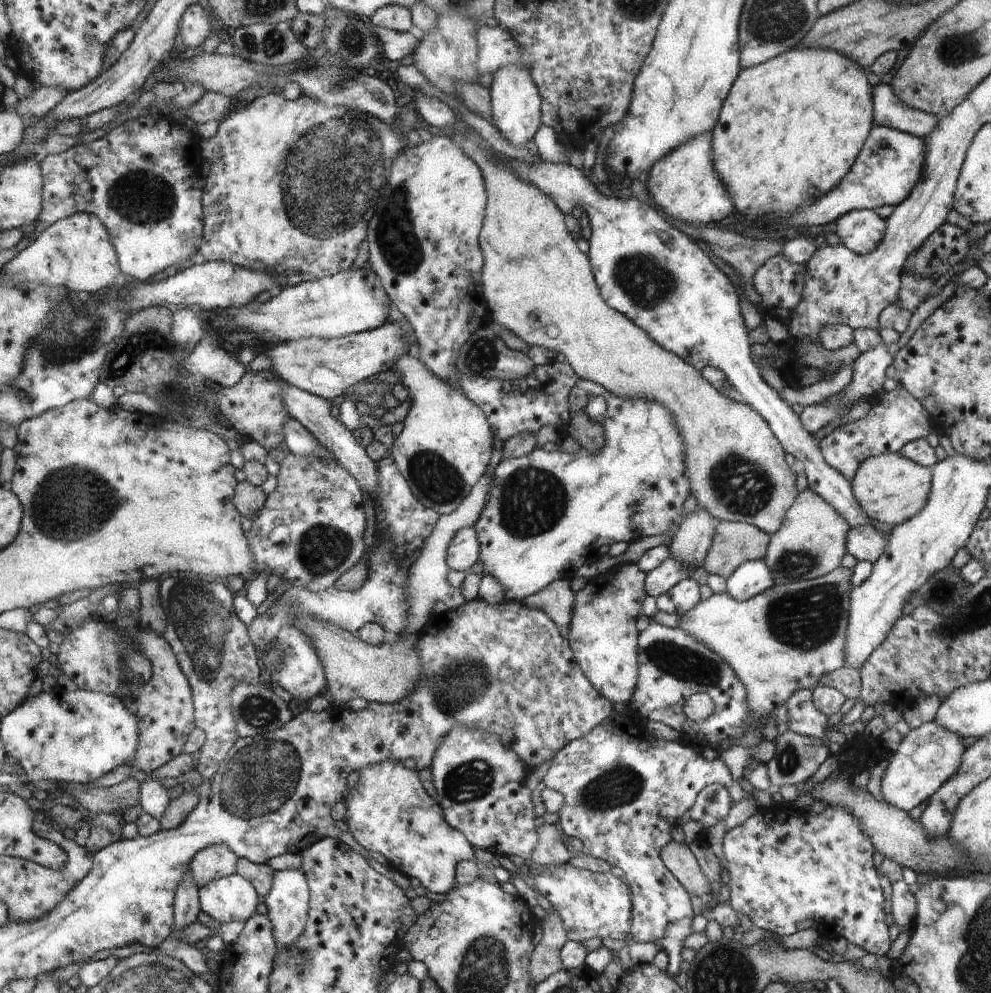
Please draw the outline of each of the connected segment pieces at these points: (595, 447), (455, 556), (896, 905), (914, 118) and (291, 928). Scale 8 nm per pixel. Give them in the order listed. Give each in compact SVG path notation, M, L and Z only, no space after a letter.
M585 407L574 408L572 412L568 433L582 448L597 452L605 444L604 425L592 420L591 413Z
M472 527L458 533L448 554L449 566L452 571L466 572L477 568L480 560L480 542Z
M903 880L892 884L892 918L894 923L900 929L900 933L905 933L914 928L916 917L916 900L909 885Z
M876 82L874 98L875 122L877 126L897 129L916 137L928 137L938 125L939 119L903 104L888 84Z
M302 868L276 871L266 898L267 916L271 918L278 950L291 946L305 931L308 923L310 885Z

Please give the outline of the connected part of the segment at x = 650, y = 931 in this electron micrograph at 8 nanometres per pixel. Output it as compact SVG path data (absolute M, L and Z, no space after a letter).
M630 717L624 724L622 720L602 720L588 735L569 743L550 762L550 770L546 772L543 782L548 789L562 794L563 806L558 813L564 834L582 842L583 855L604 860L614 871L620 868L624 872L622 880L629 887L632 899L630 939L639 943L655 942L669 954L669 976L678 975L678 966L683 960L680 956L682 940L693 932L694 914L690 896L686 894L688 890L661 860L661 852L671 842L670 828L676 826L676 820L686 810L691 810L697 796L706 787L723 785L732 794L734 802L747 797L744 790L734 782L718 754L713 753L712 760L706 760L686 745L649 737L645 732L633 729Z

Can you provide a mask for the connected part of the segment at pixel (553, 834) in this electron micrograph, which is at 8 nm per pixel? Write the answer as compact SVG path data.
M542 822L539 826L539 844L530 859L540 865L542 869L549 866L558 867L569 864L571 859L568 848L564 846L564 842L555 825Z

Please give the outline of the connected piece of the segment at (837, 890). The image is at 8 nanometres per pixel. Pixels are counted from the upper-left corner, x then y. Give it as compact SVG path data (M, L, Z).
M774 803L769 808L759 808L746 822L727 831L722 844L726 872L730 873L725 896L732 909L748 916L757 928L778 937L812 928L828 940L844 938L876 957L887 955L890 938L884 914L884 898L872 862L874 844L846 807L828 805L820 814L800 816L790 806Z

